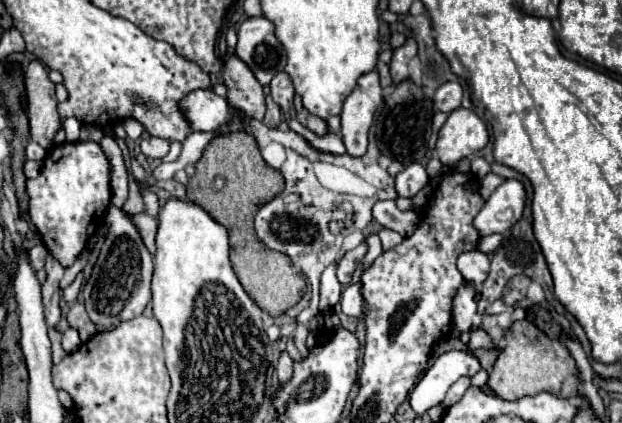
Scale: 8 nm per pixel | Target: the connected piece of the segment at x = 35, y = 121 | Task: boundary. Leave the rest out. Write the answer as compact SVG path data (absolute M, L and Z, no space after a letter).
M34 59L24 71L26 87L26 113L30 125L30 139L36 143L52 143L54 133L60 129L60 117L56 111L54 83L48 79L46 67Z

